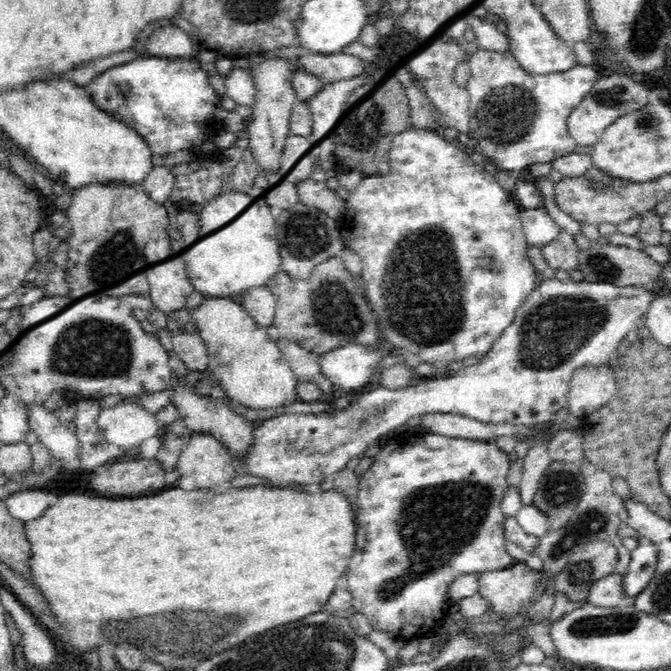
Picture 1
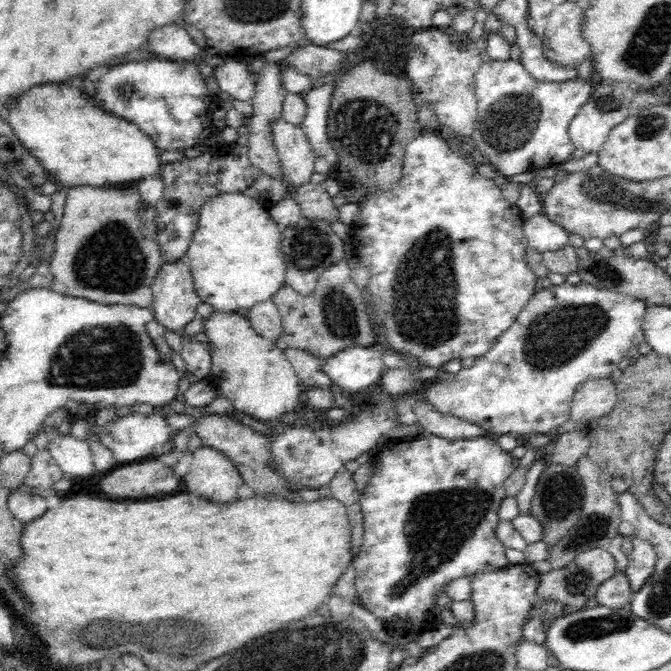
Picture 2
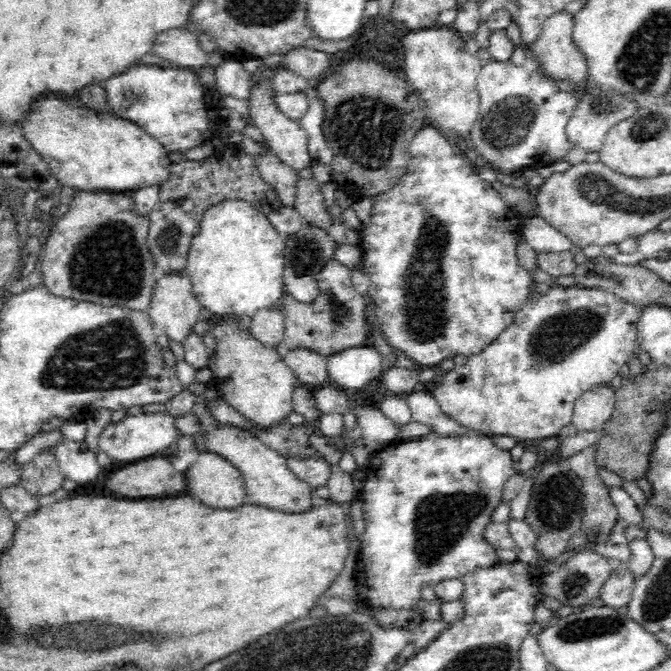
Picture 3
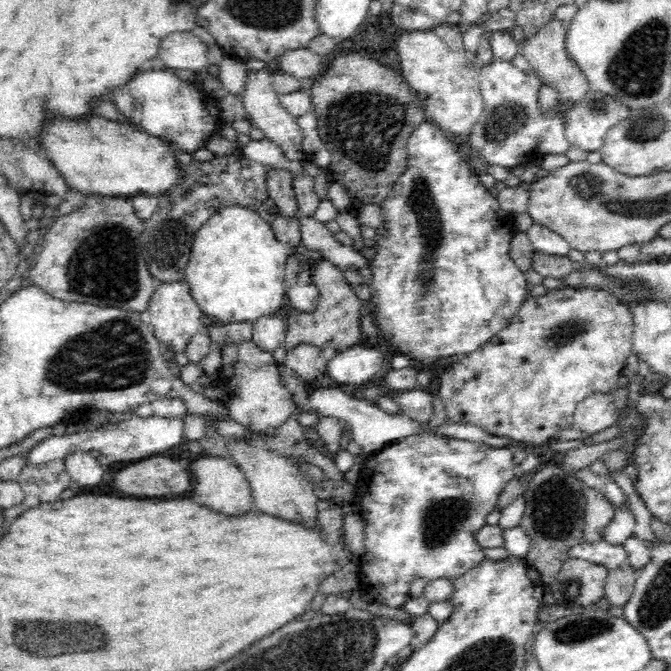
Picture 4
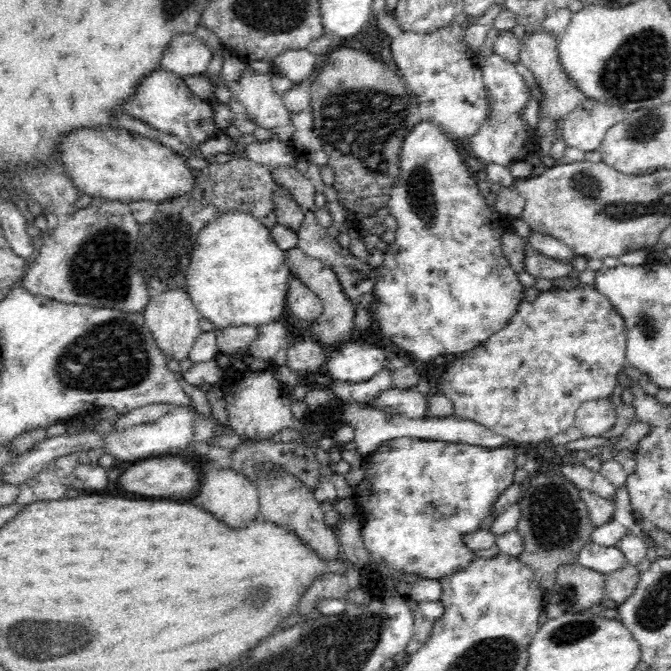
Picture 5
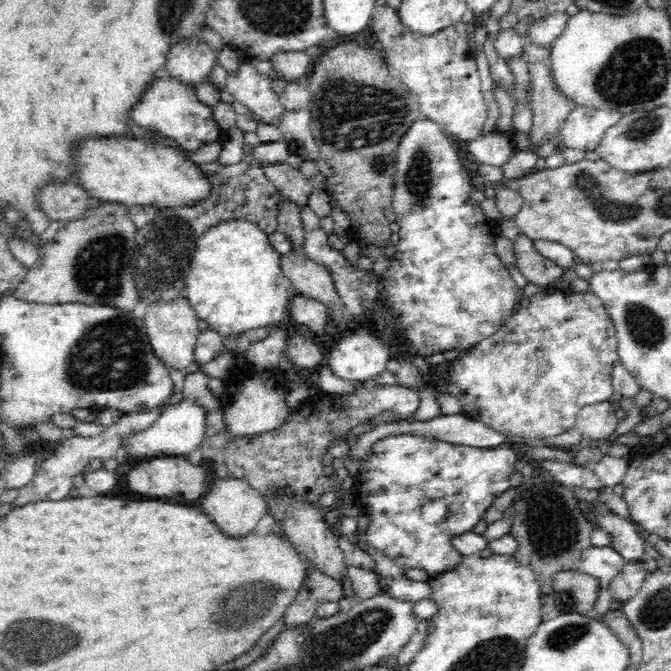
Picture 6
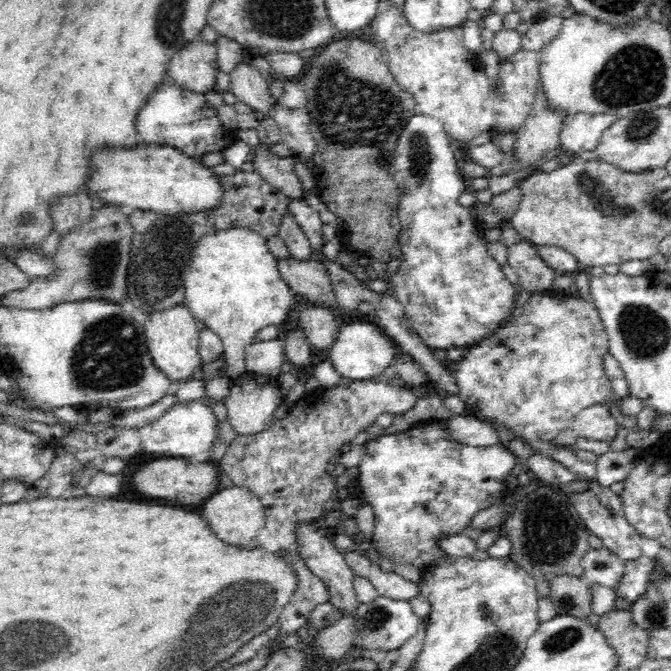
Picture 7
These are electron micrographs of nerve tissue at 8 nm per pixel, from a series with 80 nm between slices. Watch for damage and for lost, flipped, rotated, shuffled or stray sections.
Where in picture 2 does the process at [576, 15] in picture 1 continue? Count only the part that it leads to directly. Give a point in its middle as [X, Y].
[562, 35]

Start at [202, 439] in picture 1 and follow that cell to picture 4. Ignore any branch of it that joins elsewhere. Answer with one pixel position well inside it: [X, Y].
[221, 487]

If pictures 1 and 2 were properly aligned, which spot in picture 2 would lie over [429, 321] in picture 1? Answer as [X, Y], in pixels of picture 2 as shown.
[432, 325]

